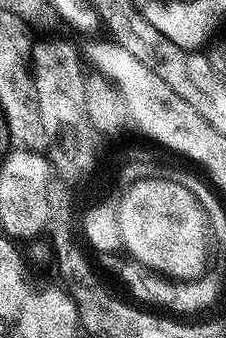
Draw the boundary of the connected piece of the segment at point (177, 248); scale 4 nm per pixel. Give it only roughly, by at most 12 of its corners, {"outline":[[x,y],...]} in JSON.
{"outline":[[180,183],[123,188],[123,250],[193,280],[209,266],[208,218]]}

